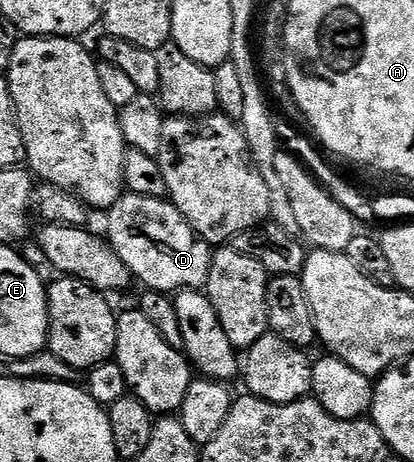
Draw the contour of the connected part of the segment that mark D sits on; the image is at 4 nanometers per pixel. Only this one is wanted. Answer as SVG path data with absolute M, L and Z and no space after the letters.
M125 193L106 212L107 233L105 239L110 243L121 259L131 270L132 276L144 284L144 288L164 293L178 293L188 289L206 288L209 269L211 268L212 244L205 242L181 217L181 213L166 198L154 199L153 197L137 197Z

